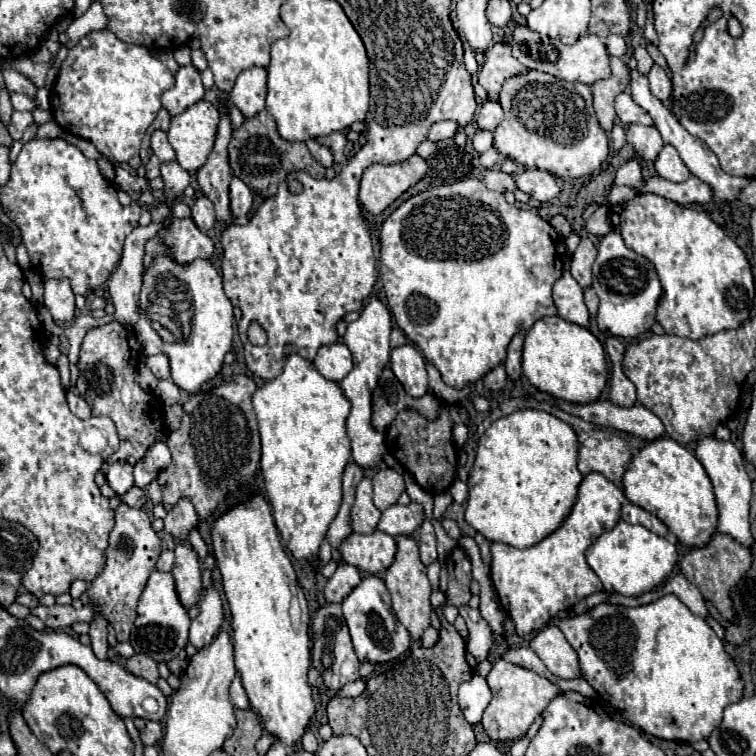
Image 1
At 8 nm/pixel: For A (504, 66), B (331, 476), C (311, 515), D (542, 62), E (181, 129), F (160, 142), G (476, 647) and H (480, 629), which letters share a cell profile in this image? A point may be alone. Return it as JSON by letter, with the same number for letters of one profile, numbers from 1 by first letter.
{"A":1,"B":2,"C":2,"D":3,"E":4,"F":5,"G":6,"H":6}

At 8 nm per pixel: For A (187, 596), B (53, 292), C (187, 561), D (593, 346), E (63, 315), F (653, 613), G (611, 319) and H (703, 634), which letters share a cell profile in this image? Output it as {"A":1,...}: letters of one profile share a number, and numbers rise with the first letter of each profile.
{"A":1,"B":2,"C":1,"D":3,"E":2,"F":4,"G":5,"H":4}

